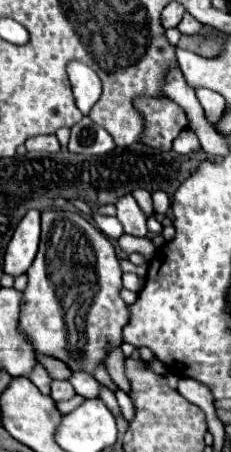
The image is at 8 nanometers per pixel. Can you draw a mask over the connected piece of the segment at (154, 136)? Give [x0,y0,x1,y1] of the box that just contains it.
[132,97,190,151]

